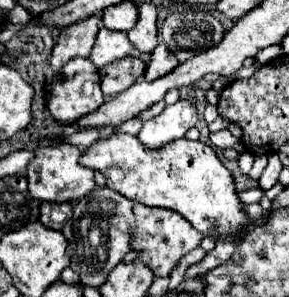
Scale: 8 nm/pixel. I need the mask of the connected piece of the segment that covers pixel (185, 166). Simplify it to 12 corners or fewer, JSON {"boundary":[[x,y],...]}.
{"boundary":[[115,134],[81,164],[217,240],[255,226],[215,150]]}

